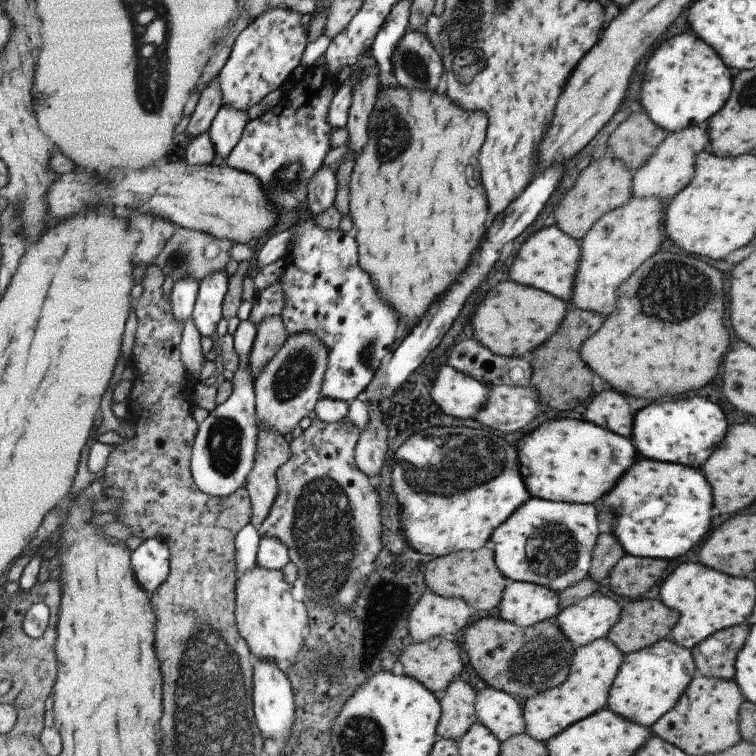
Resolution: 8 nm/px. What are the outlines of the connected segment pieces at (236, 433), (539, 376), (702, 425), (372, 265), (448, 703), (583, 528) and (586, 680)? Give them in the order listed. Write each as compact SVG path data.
M251 319L242 320L234 332L234 345L240 363L232 378L232 392L228 399L210 410L205 422L200 424L192 455L192 473L198 487L208 495L226 497L246 484L256 459L258 432L260 431L254 376L250 356L258 335L258 326Z
M570 307L562 326L558 328L553 338L531 353L534 356L532 386L540 393L543 404L571 414L579 409L580 404L588 404L595 398L595 376L592 368L582 359L581 348L603 323L605 316L601 313Z
M681 396L641 408L629 438L635 440L635 450L641 458L699 469L723 438L728 425L717 404L699 396Z
M399 84L391 85L379 91L375 108L370 116L369 134L373 136L373 140L369 140L362 150L362 155L358 156L350 182L350 214L357 228L356 238L359 240L359 250L361 250L361 264L363 268L367 268L367 272L371 272L383 298L387 298L399 310L401 318L409 322L417 322L429 310L429 306L443 292L447 292L451 284L459 278L459 274L469 266L473 252L477 250L479 242L485 238L489 202L487 202L487 192L481 184L479 152L487 136L487 114L483 110L467 112L461 106L457 106L447 94L439 94L435 90L415 90Z
M455 679L439 696L442 718L438 724L438 736L459 741L478 720L478 692L465 680Z
M534 497L519 507L509 519L494 530L490 545L494 546L495 558L499 570L513 581L525 581L543 585L556 593L565 591L567 587L581 583L589 578L592 558L600 531L600 510L597 504L564 503L548 501Z
M607 637L578 647L566 682L525 700L526 733L546 744L580 720L607 708L610 692L618 678L622 656L620 648Z

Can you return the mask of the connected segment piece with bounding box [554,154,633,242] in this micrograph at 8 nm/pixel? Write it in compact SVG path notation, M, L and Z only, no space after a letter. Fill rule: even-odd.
M612 155L593 160L581 171L574 185L567 191L563 202L554 210L555 220L563 232L574 237L578 242L590 231L590 228L608 212L625 204L631 198L633 171Z

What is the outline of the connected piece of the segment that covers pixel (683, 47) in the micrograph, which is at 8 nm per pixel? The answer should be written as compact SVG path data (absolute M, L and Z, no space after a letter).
M677 34L647 59L641 84L637 84L639 104L659 128L669 134L701 124L714 115L727 100L733 71L725 68L717 53L694 34Z

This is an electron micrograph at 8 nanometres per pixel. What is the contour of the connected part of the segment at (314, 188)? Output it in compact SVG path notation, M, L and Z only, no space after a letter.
M324 164L322 170L308 184L310 210L320 215L329 207L335 206L338 195L338 169Z

